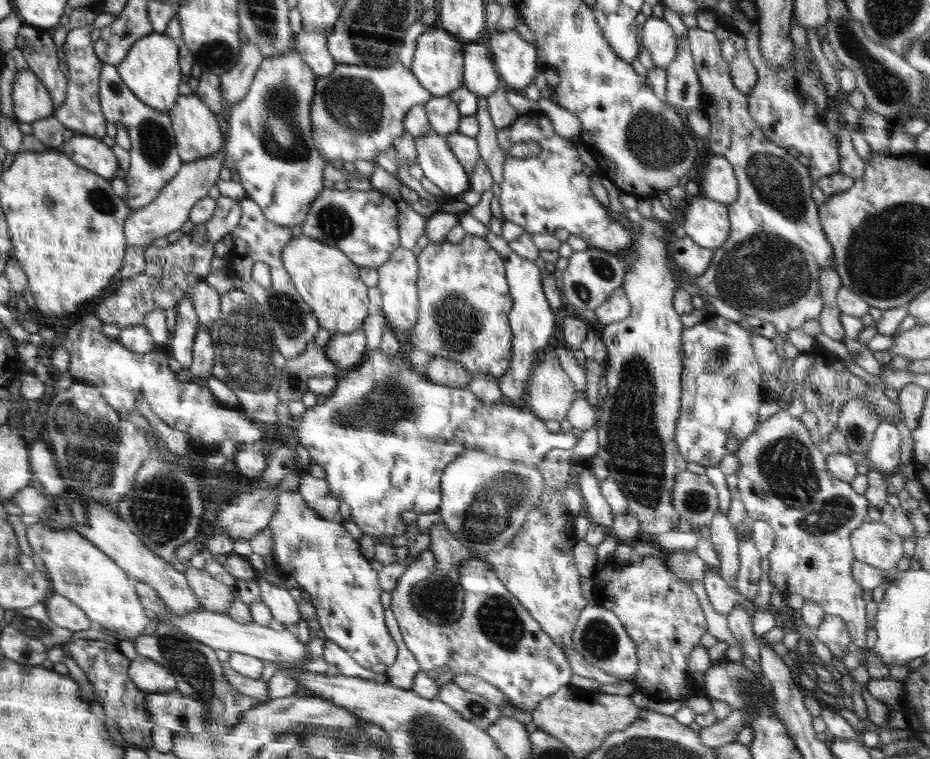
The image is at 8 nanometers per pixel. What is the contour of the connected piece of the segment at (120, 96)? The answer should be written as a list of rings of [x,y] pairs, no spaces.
[[[103,64],[102,74],[99,76],[99,105],[103,109],[108,122],[116,125],[120,122],[126,128],[132,146],[130,148],[130,170],[125,181],[128,195],[125,203],[134,210],[146,207],[154,202],[159,192],[178,174],[183,161],[176,154],[178,142],[174,142],[174,126],[170,126],[168,112],[156,110],[141,101],[124,84],[118,69],[114,65]]]

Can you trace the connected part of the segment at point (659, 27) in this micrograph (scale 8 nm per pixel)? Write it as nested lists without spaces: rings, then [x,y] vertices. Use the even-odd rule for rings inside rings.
[[[648,17],[640,27],[641,46],[650,53],[656,67],[665,68],[677,53],[677,40],[668,22]]]

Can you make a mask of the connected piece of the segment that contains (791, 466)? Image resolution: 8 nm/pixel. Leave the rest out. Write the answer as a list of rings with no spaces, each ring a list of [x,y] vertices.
[[[777,410],[768,420],[758,422],[755,432],[749,434],[741,443],[734,435],[737,449],[733,452],[740,467],[736,472],[738,491],[746,508],[748,517],[768,523],[775,532],[773,549],[767,558],[770,563],[769,579],[781,594],[800,594],[805,600],[813,600],[828,615],[838,615],[848,628],[852,644],[860,648],[865,658],[865,669],[870,679],[890,678],[889,666],[880,660],[874,649],[866,645],[868,622],[866,622],[866,602],[862,599],[864,589],[854,580],[852,563],[855,561],[850,537],[852,532],[868,520],[868,499],[851,488],[850,483],[835,478],[828,472],[826,453],[810,439],[810,432],[798,418],[784,410]]]

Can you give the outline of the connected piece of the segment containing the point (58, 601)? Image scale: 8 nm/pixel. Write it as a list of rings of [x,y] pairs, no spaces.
[[[53,593],[47,598],[44,605],[50,620],[57,626],[66,628],[73,633],[76,630],[90,629],[90,617],[79,605],[68,600],[68,597]]]

